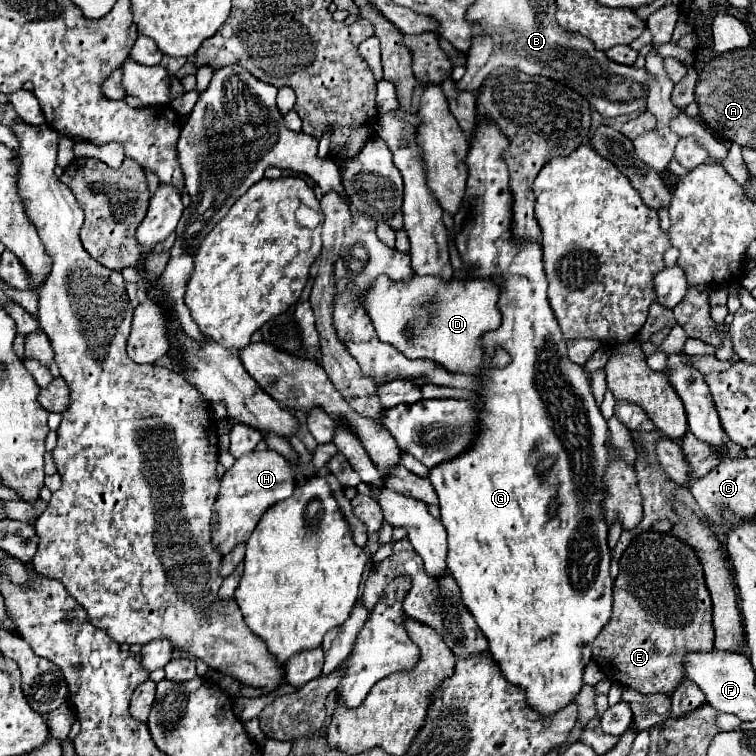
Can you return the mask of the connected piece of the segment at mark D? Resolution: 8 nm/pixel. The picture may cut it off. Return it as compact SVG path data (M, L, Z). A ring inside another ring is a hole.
M380 276L370 290L364 296L366 300L366 312L372 318L372 324L378 332L378 338L382 342L388 342L392 346L396 346L406 358L428 358L438 362L440 366L444 366L450 372L462 372L462 374L476 374L478 368L482 366L484 354L480 348L480 336L484 332L496 330L500 326L500 312L498 312L498 290L492 282L484 282L484 280L458 280L452 278L450 282L438 280L434 276L414 276L410 282L392 282L386 276ZM410 324L414 328L414 336L412 340L408 340L402 334L402 328Z

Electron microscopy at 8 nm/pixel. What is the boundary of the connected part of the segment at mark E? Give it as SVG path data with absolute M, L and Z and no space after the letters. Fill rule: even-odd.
M646 530L638 534L620 558L620 574L614 580L612 618L606 628L602 628L602 634L598 634L598 638L594 640L594 662L614 684L630 686L640 694L672 694L684 678L684 654L706 652L712 648L712 598L696 552L692 550L692 546L670 532Z

